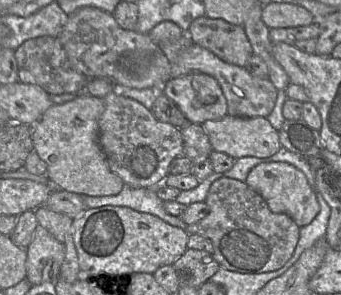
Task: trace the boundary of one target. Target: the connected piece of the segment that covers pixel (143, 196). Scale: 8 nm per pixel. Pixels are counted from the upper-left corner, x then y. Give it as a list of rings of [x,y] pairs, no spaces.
[[[125,184],[118,195],[82,195],[82,199],[88,209],[102,206],[124,206],[138,212],[153,214],[174,227],[186,230],[188,226],[180,217],[167,213],[164,209],[164,201],[158,197],[156,191],[150,188],[134,188]]]

